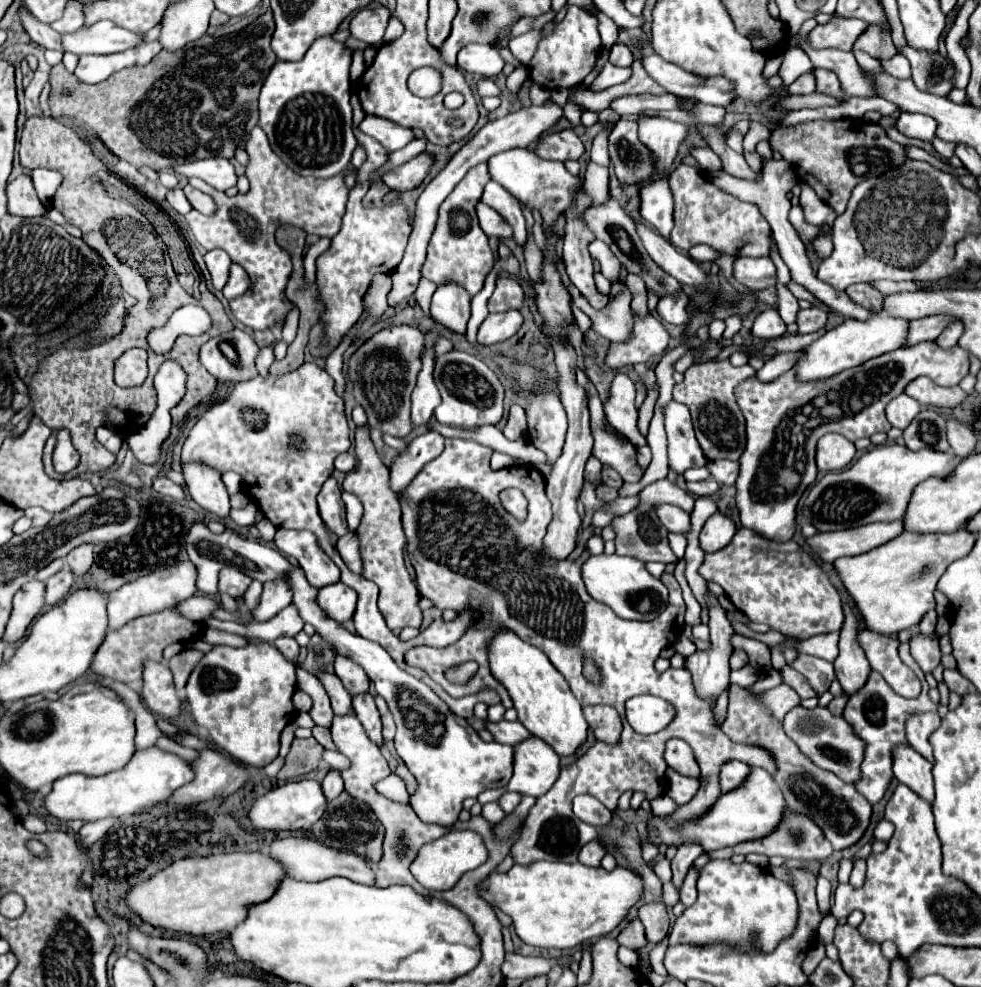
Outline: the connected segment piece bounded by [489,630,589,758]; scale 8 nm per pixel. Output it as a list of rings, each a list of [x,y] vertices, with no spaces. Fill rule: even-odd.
[[[499,630],[489,646],[489,662],[493,676],[503,682],[515,702],[519,722],[537,738],[547,742],[561,758],[573,756],[587,742],[589,724],[583,716],[579,700],[573,696],[565,678],[549,662],[549,658],[531,644],[525,644],[509,630]]]

